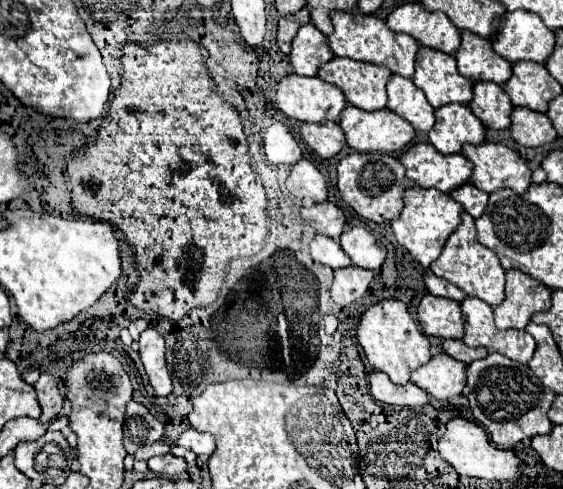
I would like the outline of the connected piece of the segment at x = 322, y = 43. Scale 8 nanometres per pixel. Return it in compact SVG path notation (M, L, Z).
M302 25L292 41L292 51L288 55L290 65L296 75L316 75L318 65L334 57L328 47L326 35L322 35L314 25Z

